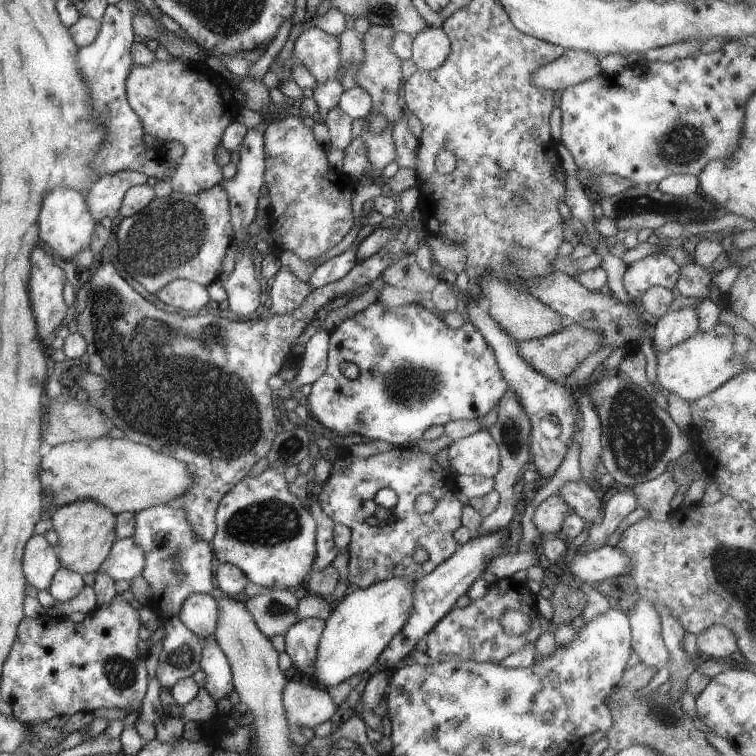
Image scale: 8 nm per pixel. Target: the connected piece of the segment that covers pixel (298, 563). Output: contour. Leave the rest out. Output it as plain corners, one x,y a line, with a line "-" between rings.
266,467
259,476
249,477
248,474
243,477
237,484
234,484
220,499
216,506
216,511
214,514
214,523
216,524
216,531
214,532
213,538
210,542
210,547
212,548
212,553
214,554
213,559
215,563
229,563
236,566
243,572
247,577
248,582
253,582
253,584
259,584
265,588
273,588
275,586
277,589
290,589
294,590
299,586
304,579
307,578
310,566
313,564
314,556
316,553
315,542
315,529
316,524
310,512
297,500
293,494
289,493
287,489
287,484
283,478
283,474
279,474
276,470

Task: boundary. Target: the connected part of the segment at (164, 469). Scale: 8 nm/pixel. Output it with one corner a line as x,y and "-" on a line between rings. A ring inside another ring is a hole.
105,436
59,443
41,457
40,464
43,510
74,500
89,499
105,505
114,515
125,511
134,514
155,505
167,504
192,485
192,474
186,464
169,453
131,442
125,437
112,439

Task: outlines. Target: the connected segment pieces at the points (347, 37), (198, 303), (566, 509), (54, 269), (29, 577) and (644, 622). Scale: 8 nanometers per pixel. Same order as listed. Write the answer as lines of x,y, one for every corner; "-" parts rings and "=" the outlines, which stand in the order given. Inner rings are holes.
343,29
336,36
339,43
339,66
342,73
338,78
343,88
351,88
355,84
354,75
360,67
363,58
362,35
359,35
354,29
=
185,279
169,282
154,295
159,301
173,306
178,312
184,314
196,314
197,310
209,302
204,286
=
555,493
535,507
532,522
541,536
556,536
563,519
573,512
574,510
=
39,246
31,252
31,276
29,276
29,300
31,300
31,308
33,308
33,316
35,316
35,324
37,324
37,336
43,340
49,336
49,332
53,328
57,328
61,324
61,320
65,318
65,311
68,309
63,303
61,290
65,286
65,274
63,270
53,262
52,252
45,252
=
31,535
25,543
22,556
22,573
26,584
35,587
38,592
46,589
57,567
58,558
45,535
=
637,599
628,617
631,648
641,663
659,670
669,663
669,653
660,635
660,616
652,603

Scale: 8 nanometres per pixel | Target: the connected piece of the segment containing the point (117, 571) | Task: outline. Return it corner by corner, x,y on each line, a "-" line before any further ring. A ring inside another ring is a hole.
133,537
117,539
109,549
107,556
98,566
96,574
108,574
114,581
141,575
144,567
143,549
133,540

